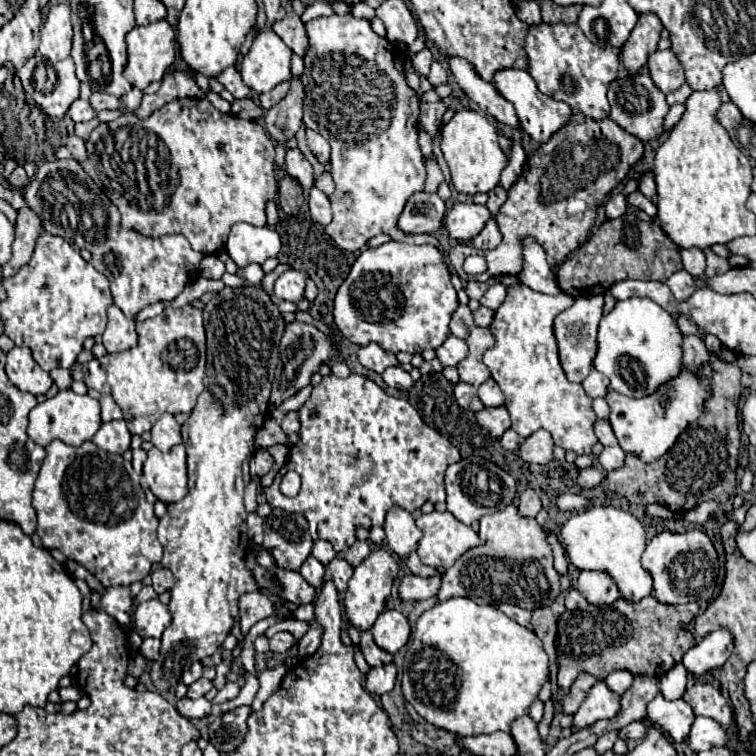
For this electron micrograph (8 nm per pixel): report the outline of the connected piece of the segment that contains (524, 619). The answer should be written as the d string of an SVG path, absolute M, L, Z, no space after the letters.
M501 604L499 610L509 616L511 620L515 620L517 624L521 626L529 626L531 624L531 612L525 610L525 608L519 608L519 606L513 606L513 604Z

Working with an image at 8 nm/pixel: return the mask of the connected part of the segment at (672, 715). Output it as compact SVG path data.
M657 694L657 698L653 698L647 704L647 716L655 724L663 726L675 738L675 742L685 742L687 740L689 728L695 720L693 708L687 702L683 702L683 700L669 702L661 694Z

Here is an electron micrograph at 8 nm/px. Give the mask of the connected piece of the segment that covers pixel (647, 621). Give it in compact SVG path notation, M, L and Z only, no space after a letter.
M653 596L641 602L627 602L619 598L611 606L593 606L585 610L565 612L559 618L557 652L559 652L559 686L569 688L579 672L589 672L597 680L607 678L615 670L629 670L631 674L661 676L673 664L681 662L683 654L695 646L693 634L683 630L683 622L691 622L699 614L697 602L685 606L661 604Z

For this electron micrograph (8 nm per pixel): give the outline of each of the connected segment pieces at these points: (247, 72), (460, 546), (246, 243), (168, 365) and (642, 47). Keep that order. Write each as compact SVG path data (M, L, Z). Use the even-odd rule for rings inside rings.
M267 26L255 36L249 54L243 58L239 70L243 82L253 92L263 94L273 90L277 84L291 80L291 54L291 48L287 48L283 40Z
M435 510L423 514L417 520L417 526L423 530L417 554L423 564L437 570L451 568L463 552L481 544L481 538L471 530L471 526L459 522L451 512Z
M241 222L231 228L225 250L239 268L245 268L253 262L263 264L267 258L275 258L281 250L281 238L273 228L257 228Z
M191 304L183 308L167 306L159 316L137 322L139 344L129 352L105 354L99 360L71 366L73 378L83 380L87 388L109 392L121 406L131 434L141 436L163 412L189 414L197 396L203 392L205 378L205 328L201 310Z
M653 12L639 14L635 30L621 48L621 62L629 70L629 74L637 74L647 64L649 56L657 50L661 30L663 24Z

